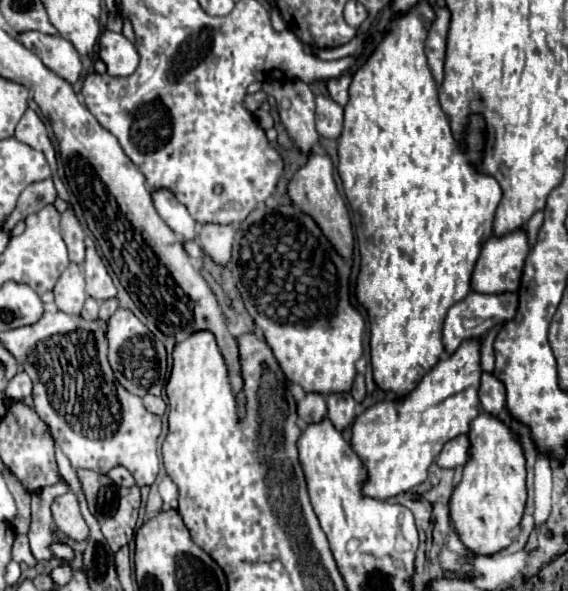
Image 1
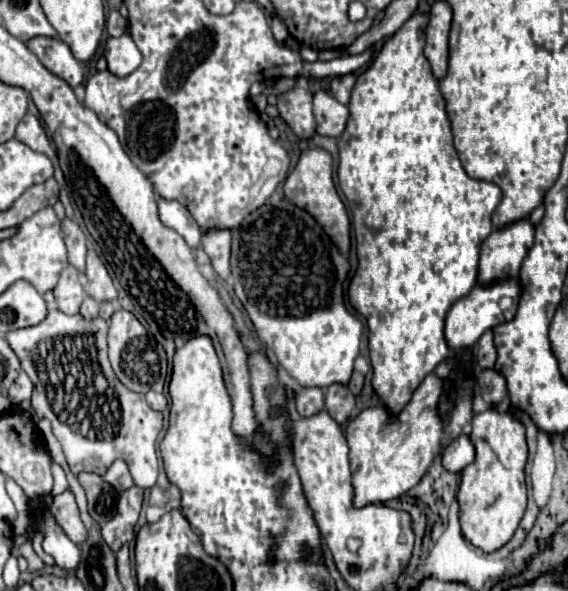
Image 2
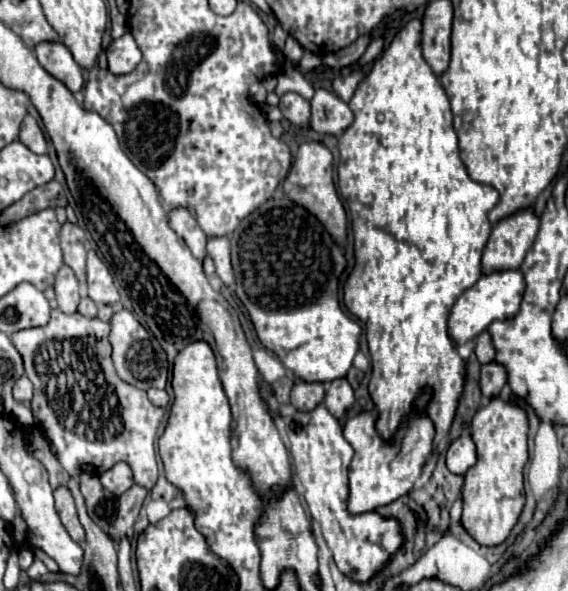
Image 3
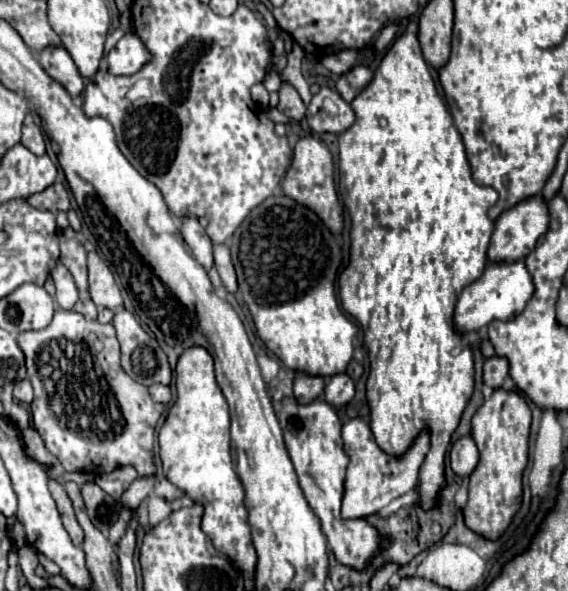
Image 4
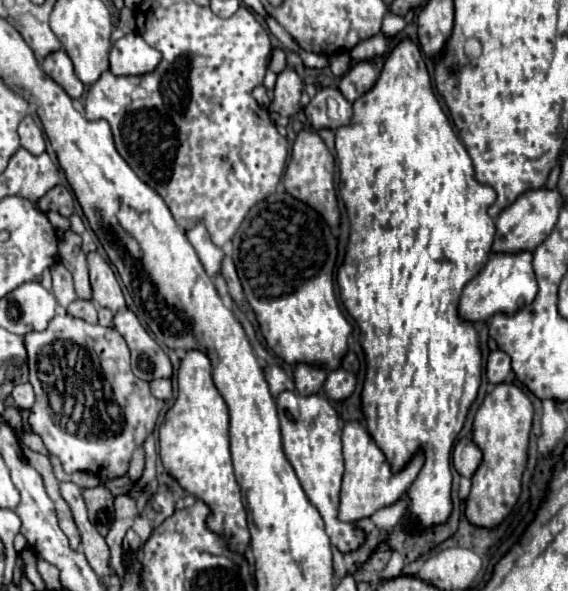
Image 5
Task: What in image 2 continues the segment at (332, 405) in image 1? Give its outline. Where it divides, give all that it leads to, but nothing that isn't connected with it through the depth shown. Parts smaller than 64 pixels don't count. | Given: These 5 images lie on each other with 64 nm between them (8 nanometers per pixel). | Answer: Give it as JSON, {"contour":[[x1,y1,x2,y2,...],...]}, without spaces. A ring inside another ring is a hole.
{"contour":[[332,384,326,388,324,396,326,396,326,410,338,424,344,424,346,420,350,420,350,414,356,406,356,400,346,386]]}

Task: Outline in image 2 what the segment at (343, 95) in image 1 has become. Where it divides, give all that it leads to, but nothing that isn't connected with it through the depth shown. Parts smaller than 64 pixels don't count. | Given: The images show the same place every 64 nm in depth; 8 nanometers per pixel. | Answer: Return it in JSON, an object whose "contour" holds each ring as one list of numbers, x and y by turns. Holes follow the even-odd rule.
{"contour":[[344,74,344,76,336,76,330,82,330,92,332,96,340,102,340,104,348,104,350,100,350,90,356,84,356,76,354,74]]}

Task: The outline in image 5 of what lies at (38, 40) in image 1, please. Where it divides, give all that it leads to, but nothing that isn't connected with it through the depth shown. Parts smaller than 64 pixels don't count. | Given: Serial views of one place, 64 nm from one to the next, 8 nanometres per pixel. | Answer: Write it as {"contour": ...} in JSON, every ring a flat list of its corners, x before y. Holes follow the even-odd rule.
{"contour":[[56,50,56,52,48,54,42,60,42,68,54,82,58,82,68,92,70,98,80,98,82,96,84,84,76,78,72,60,64,50]]}

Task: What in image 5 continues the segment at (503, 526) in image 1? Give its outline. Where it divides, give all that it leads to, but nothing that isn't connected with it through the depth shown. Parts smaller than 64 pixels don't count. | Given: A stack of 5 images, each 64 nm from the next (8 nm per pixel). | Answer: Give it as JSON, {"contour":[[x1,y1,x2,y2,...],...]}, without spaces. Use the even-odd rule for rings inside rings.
{"contour":[[498,384,480,404,474,416,474,442,484,458,472,476,472,490,466,500,466,518,478,528,496,528,520,498,522,472,528,460,528,434,532,428,532,404,514,384]]}

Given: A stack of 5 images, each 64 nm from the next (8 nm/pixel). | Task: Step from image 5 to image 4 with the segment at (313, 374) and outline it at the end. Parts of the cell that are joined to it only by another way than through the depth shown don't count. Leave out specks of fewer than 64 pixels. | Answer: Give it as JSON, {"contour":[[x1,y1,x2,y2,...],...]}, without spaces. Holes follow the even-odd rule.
{"contour":[[298,374,294,380,294,398,300,404,314,402,320,398,324,392,324,378,320,376,308,376,308,374]]}

